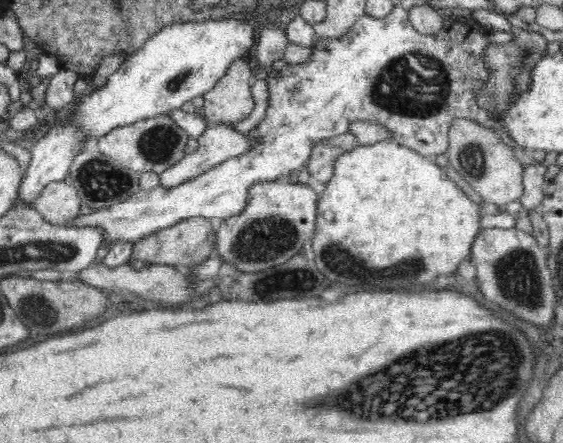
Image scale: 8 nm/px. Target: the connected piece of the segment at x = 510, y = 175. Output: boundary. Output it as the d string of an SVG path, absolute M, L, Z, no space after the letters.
M455 119L450 124L445 152L448 162L488 204L507 206L523 196L523 164L513 152L513 147L503 143L497 131L477 120Z

